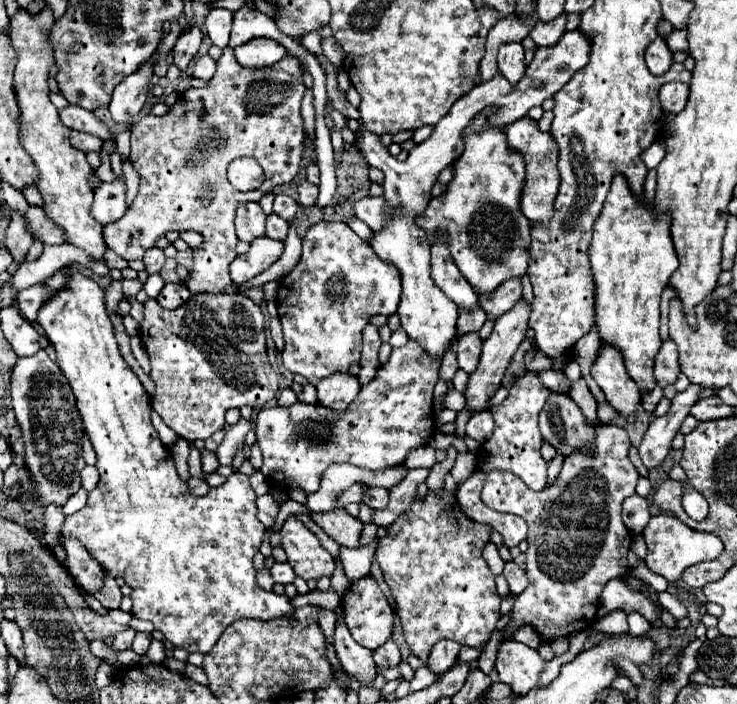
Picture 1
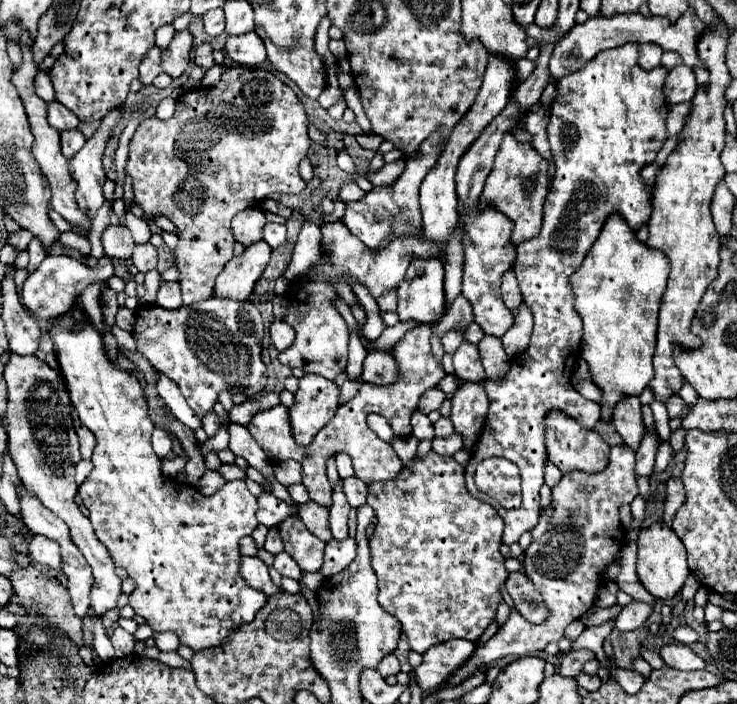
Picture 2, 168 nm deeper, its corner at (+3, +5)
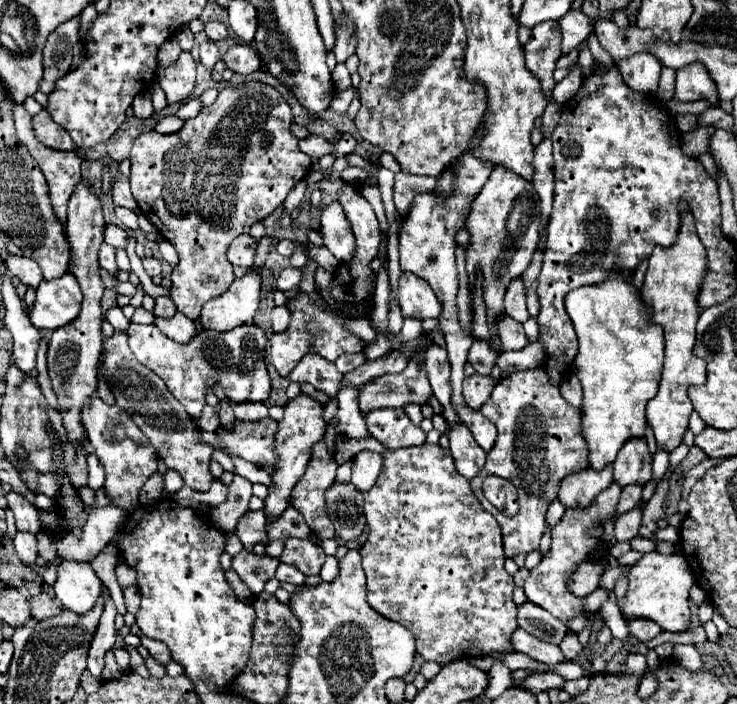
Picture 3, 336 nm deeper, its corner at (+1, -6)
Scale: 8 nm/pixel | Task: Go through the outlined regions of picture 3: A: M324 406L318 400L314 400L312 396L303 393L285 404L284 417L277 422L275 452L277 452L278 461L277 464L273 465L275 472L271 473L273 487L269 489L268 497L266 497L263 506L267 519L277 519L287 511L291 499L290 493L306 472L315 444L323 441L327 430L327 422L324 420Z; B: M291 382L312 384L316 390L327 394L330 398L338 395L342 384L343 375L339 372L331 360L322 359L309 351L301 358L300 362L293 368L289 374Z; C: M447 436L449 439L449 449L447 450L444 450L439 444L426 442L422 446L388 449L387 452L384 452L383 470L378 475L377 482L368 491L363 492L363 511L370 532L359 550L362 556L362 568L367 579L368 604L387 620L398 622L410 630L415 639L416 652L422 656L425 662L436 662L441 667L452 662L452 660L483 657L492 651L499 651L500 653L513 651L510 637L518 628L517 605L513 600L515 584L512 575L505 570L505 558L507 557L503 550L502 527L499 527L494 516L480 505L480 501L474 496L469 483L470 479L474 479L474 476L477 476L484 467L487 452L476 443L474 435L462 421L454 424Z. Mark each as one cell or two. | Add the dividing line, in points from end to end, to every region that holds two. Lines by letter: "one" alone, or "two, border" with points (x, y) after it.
A: one
B: one
C: two, border (449, 449), (455, 469), (468, 481)

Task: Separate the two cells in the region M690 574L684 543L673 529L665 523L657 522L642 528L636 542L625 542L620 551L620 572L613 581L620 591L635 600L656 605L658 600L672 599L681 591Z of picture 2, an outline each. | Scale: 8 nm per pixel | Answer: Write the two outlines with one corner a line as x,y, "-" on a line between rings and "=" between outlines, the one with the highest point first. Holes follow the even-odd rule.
657,522
650,525
650,527
642,528
636,544
635,571
641,585
657,601
672,599
678,591
681,591
680,589
682,589
686,577
691,574
684,543
680,541
673,529
665,525
665,523
=
625,542
620,551
620,572
614,577
614,583
618,585
620,591
627,593
637,601
658,604
654,596
651,596
641,585
635,571
635,561
637,559
636,542

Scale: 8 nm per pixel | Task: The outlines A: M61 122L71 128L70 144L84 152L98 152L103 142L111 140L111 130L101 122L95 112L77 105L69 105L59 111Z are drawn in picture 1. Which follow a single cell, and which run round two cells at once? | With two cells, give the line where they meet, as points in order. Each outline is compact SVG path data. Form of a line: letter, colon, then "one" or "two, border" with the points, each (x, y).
A: two, border (72, 131), (74, 129), (82, 130), (94, 134), (103, 141)

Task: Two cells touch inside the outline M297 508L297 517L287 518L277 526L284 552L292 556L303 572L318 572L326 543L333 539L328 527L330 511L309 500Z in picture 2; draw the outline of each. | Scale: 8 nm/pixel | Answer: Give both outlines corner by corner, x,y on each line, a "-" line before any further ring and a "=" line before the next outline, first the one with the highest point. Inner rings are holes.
308,500
297,508
297,517
302,520
310,533
313,533
315,537
320,538
325,543
332,541
332,533
328,527
330,513
328,507
317,505
314,501
=
298,517
287,518
277,526
284,552
292,556
303,572
318,572
323,565
325,541
308,531

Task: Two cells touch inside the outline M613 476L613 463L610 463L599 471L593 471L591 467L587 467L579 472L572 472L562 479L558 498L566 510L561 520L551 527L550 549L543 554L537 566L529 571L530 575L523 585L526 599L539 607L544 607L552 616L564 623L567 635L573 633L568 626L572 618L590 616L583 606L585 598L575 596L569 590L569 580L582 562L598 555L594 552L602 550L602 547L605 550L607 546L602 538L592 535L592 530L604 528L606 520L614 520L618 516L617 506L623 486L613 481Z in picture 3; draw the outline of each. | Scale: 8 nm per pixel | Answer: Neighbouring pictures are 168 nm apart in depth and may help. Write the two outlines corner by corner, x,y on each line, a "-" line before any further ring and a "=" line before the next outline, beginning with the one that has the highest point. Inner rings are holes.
613,463
606,464
606,467
599,471
587,467
579,472
572,472
562,479
558,498
565,508
586,507
592,504
602,490
612,484
613,476
=
613,481
608,488
602,490
594,498
592,504
586,505
586,507
566,508
561,520
554,527
551,527
550,549
546,551
546,554
543,554
537,566
529,571
530,575
524,582
523,590
526,599
539,607
544,607
552,616
564,623
567,628
567,635
573,633
570,626
568,626
572,618
576,618
576,616
590,616
583,606
585,598
575,596
569,590
569,580
582,562
598,555
594,552
602,550
602,547
605,550
607,544
602,538
593,536
592,530
604,528
606,520
617,518
617,506
622,490
623,486

